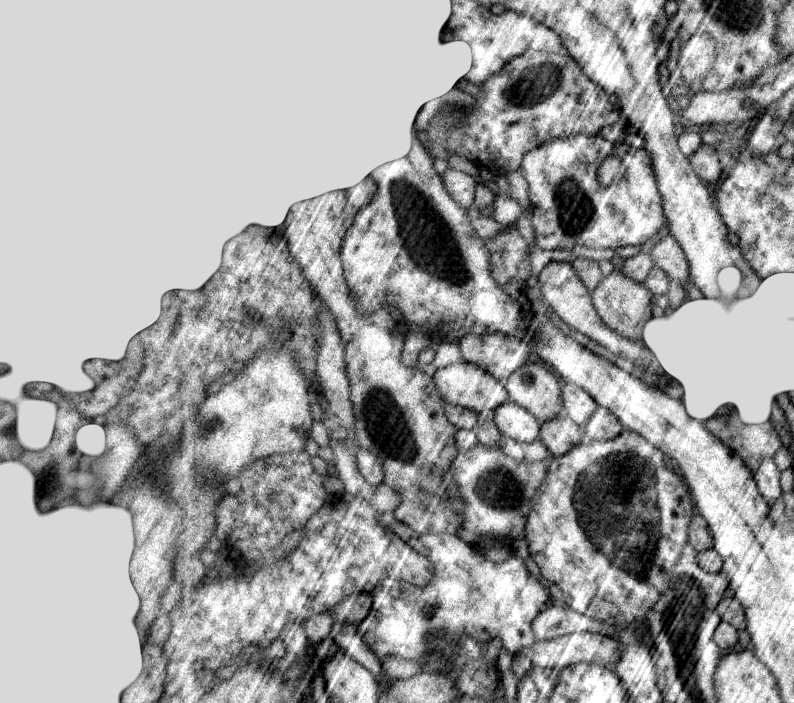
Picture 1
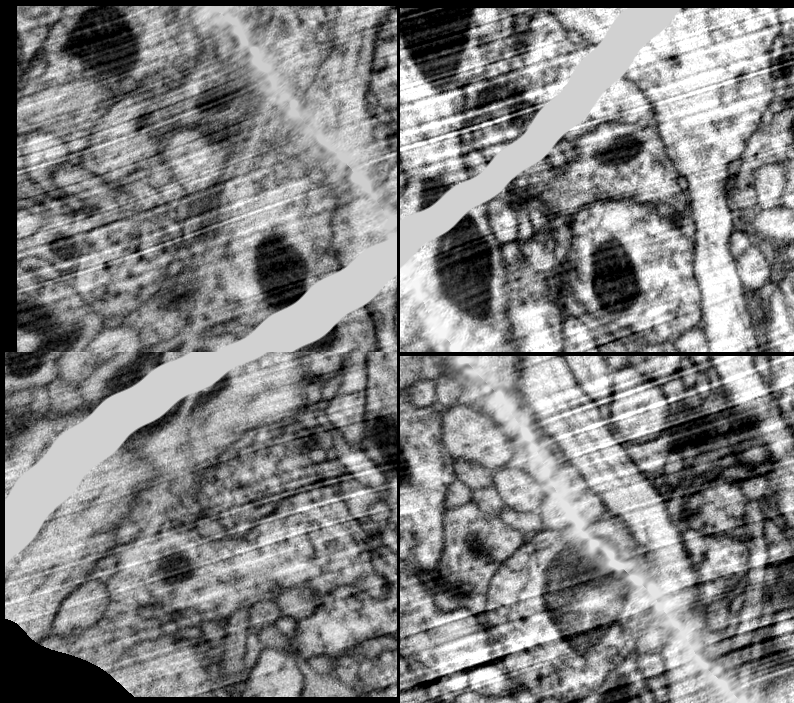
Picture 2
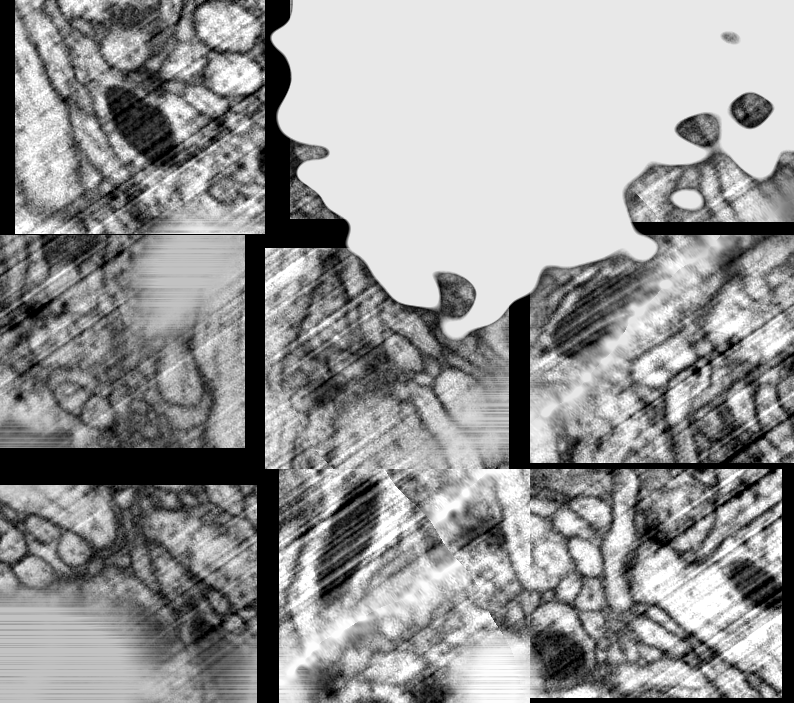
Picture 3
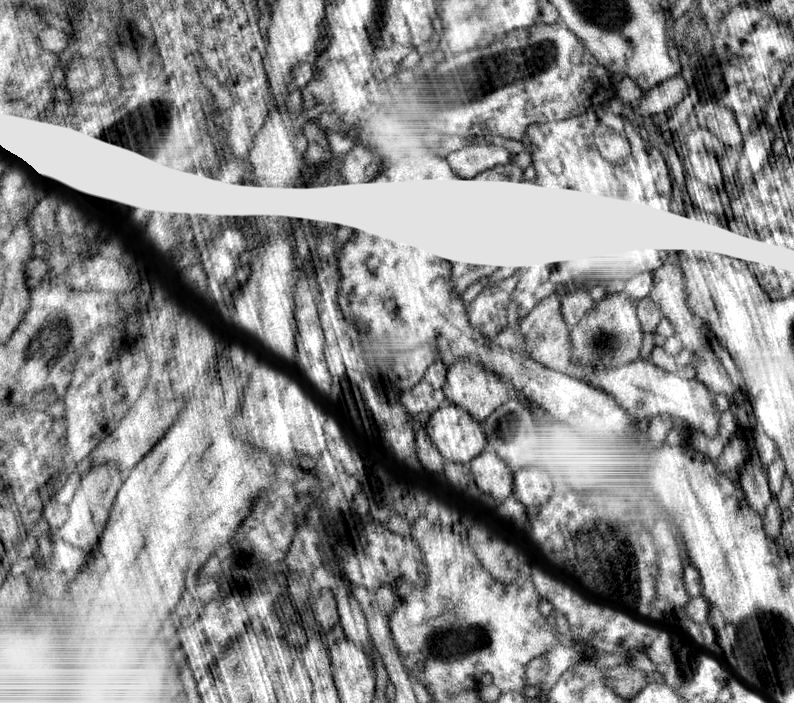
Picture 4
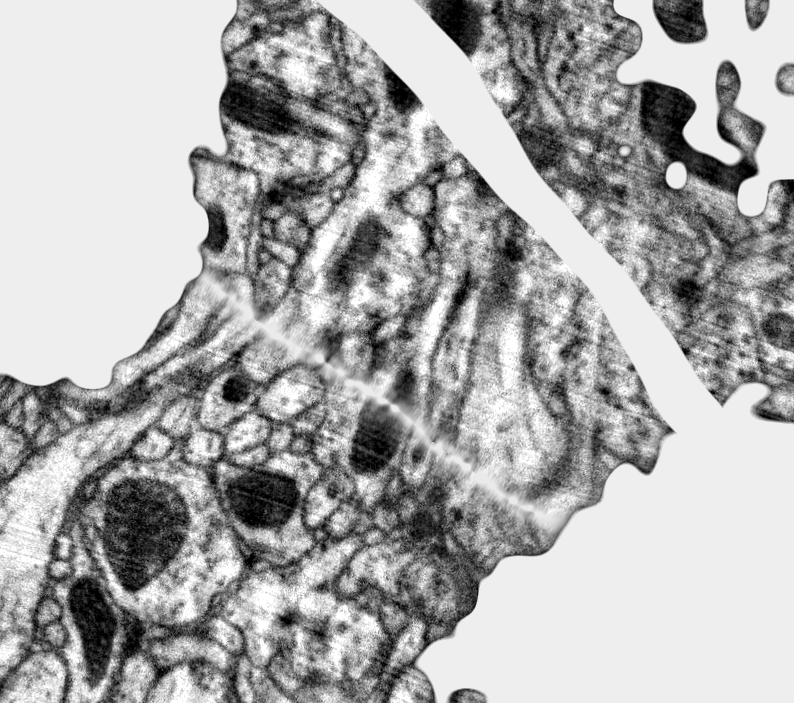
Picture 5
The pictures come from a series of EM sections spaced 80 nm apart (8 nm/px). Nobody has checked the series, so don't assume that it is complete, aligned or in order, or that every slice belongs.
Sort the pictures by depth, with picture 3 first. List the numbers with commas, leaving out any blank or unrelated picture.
3, 4, 5, 1, 2

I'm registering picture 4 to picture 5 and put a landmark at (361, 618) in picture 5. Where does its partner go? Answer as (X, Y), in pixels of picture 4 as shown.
(407, 619)

